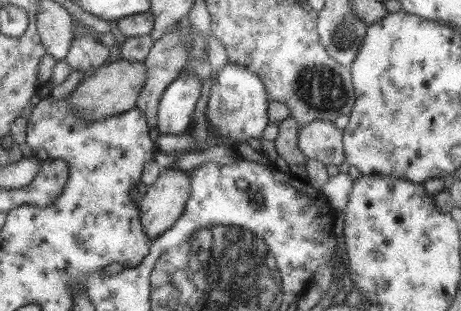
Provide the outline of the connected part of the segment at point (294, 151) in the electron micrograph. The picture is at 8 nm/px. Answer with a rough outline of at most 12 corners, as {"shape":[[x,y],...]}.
{"shape":[[278,123],[275,151],[289,172],[306,182],[305,156],[297,146],[301,126]]}

